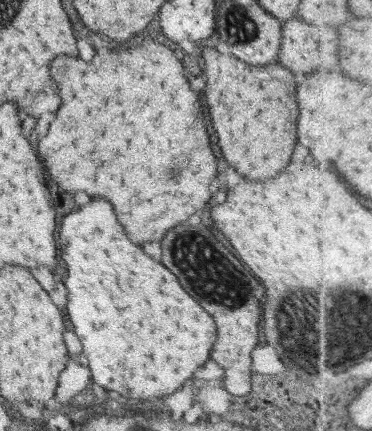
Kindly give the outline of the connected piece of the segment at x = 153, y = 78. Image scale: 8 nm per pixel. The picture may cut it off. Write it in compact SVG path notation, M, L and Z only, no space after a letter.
M143 40L135 48L123 52L111 50L109 54L97 54L95 60L85 66L81 58L55 58L51 62L51 78L61 88L63 104L47 136L39 140L37 152L57 186L69 194L85 192L109 200L129 240L139 246L145 242L159 242L171 228L205 208L211 198L211 182L217 176L217 162L203 126L199 96L191 90L183 64L169 48L153 40Z

